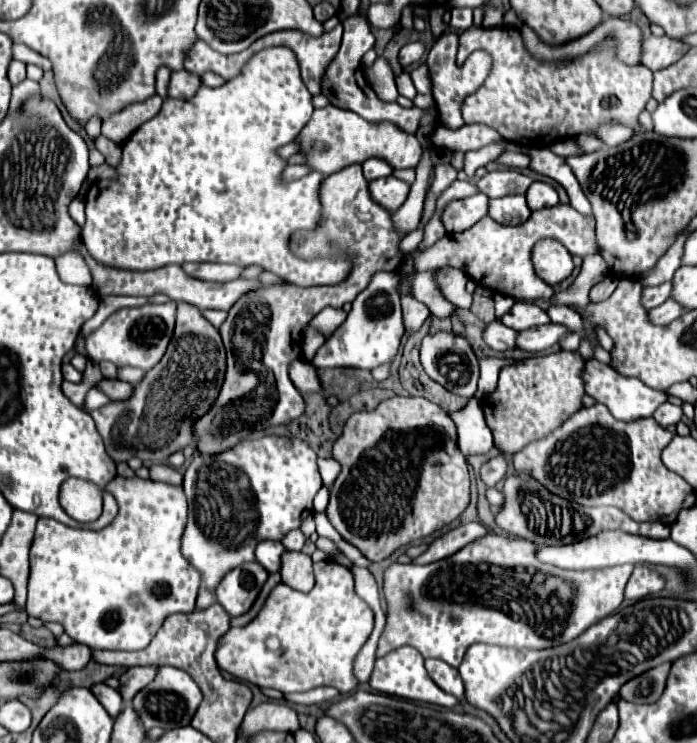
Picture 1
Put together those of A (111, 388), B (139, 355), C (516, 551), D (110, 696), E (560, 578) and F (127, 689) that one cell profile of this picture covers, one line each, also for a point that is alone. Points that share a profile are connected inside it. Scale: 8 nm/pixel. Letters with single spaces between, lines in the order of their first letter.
A
B
C E
D
F

